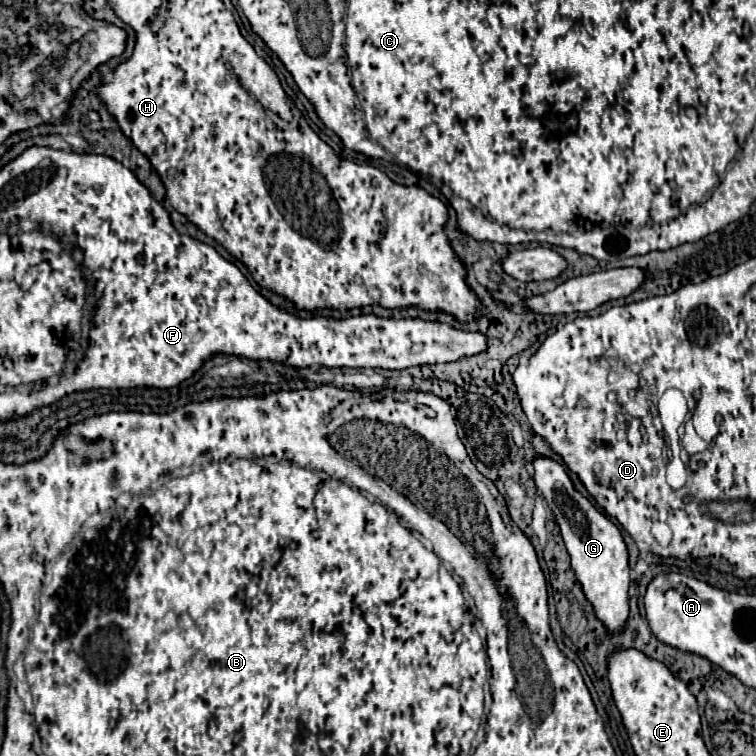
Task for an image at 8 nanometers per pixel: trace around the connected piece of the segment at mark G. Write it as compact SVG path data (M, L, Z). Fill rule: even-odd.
M537 456L533 468L535 468L535 486L545 496L549 508L555 514L567 552L571 556L571 570L575 572L575 578L581 584L585 598L591 602L595 616L603 622L607 634L617 634L625 630L629 618L631 568L629 568L627 546L623 542L619 528L573 488L573 482L567 476L563 464L551 458Z

